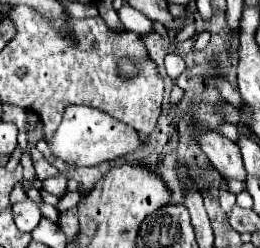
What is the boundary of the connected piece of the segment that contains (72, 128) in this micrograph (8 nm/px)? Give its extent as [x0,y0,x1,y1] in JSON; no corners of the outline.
[47,105,141,167]

